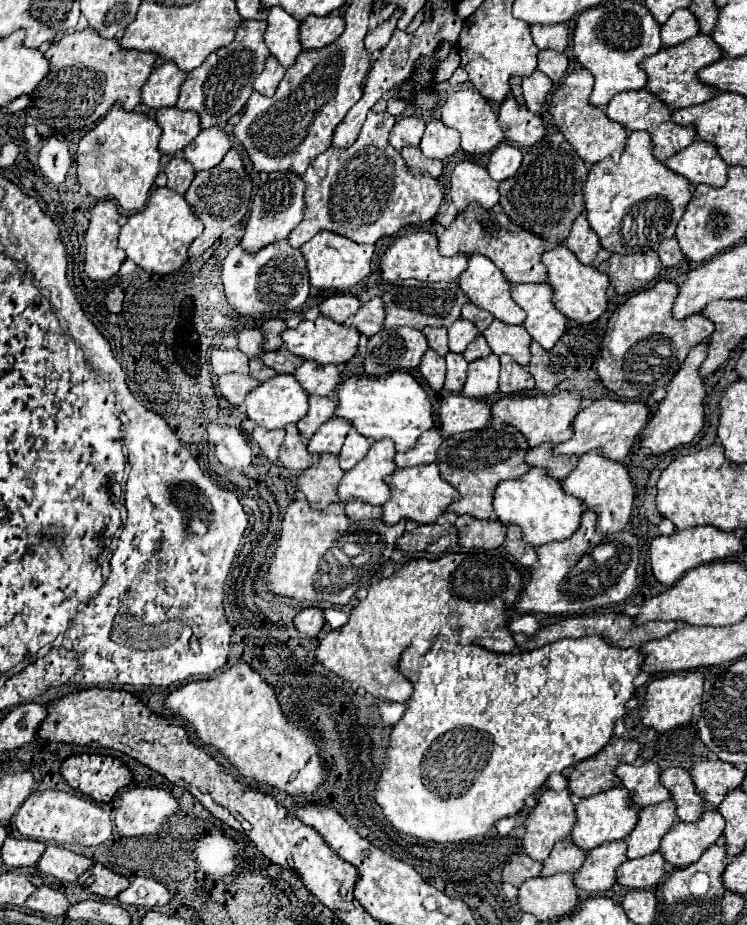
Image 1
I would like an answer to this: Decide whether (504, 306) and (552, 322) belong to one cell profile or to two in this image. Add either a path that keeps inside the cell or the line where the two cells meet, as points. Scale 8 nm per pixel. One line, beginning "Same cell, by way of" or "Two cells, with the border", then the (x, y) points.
Two cells, with the border (512, 285), (509, 296), (516, 302), (516, 305), (519, 305), (525, 311), (525, 319), (522, 325)

